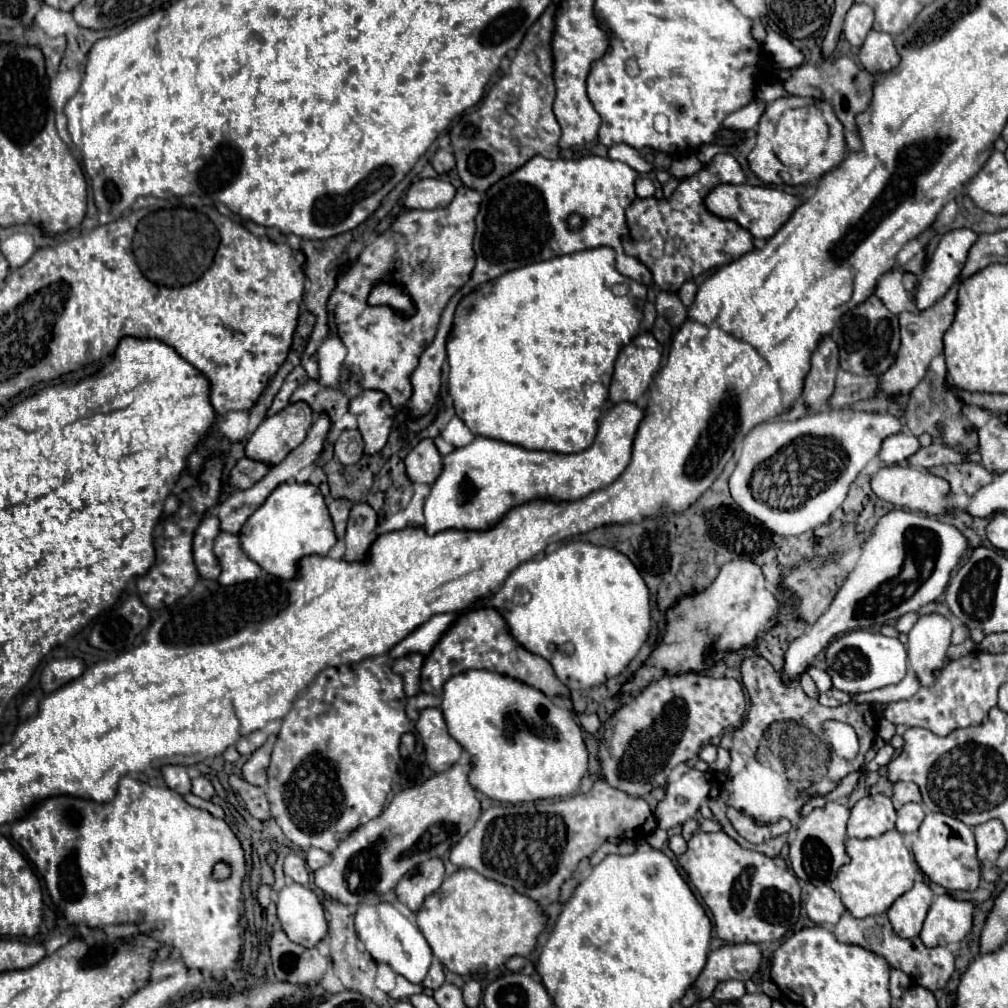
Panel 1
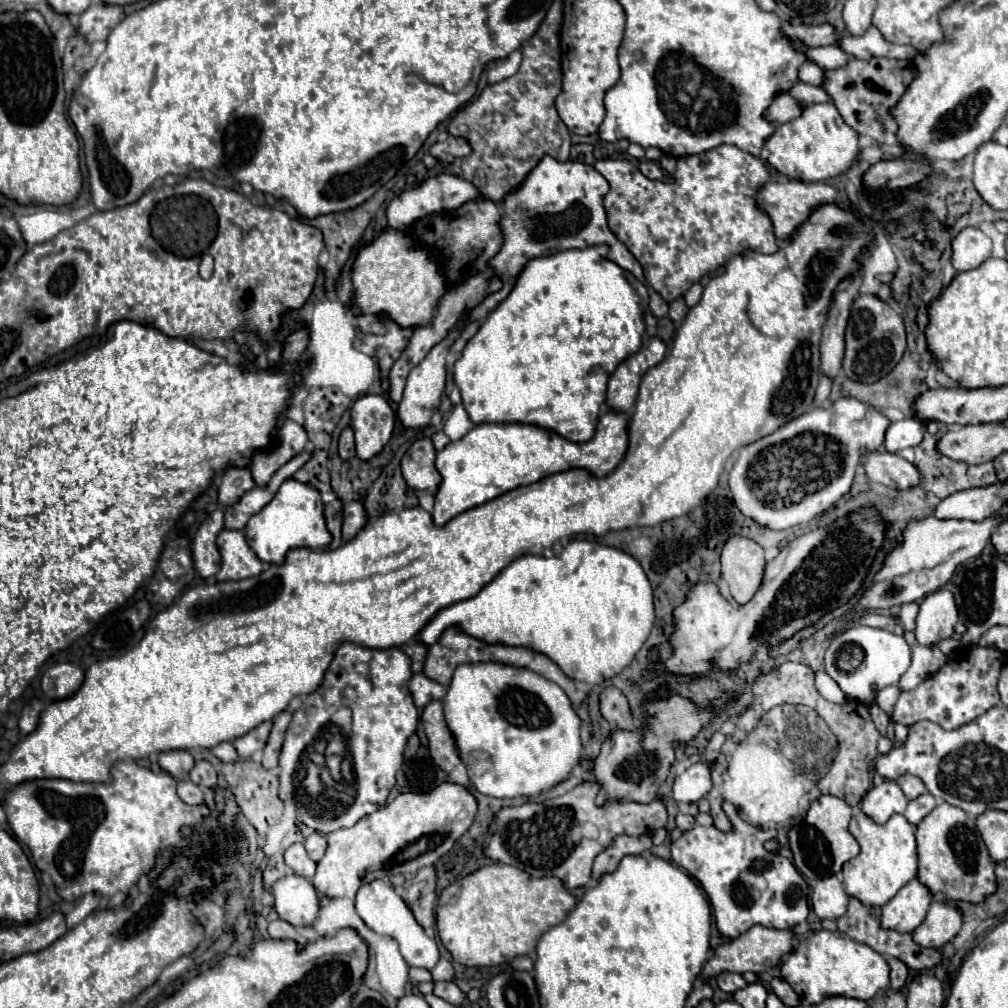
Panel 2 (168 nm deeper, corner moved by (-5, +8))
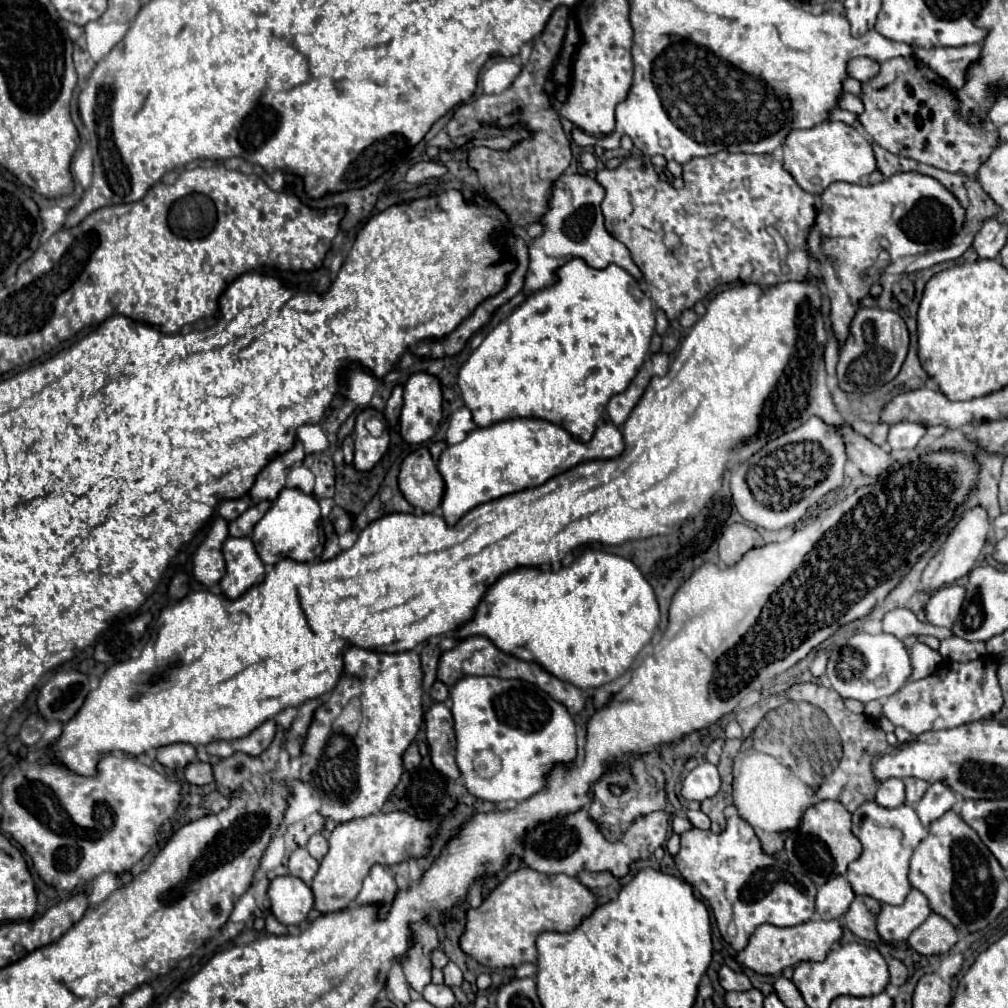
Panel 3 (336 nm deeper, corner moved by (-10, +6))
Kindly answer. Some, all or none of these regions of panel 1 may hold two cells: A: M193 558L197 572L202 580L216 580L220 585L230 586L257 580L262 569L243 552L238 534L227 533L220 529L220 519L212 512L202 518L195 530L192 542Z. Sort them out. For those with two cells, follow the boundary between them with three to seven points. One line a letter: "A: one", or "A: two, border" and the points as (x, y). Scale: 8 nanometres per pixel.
A: two, border (220, 530), (214, 538), (212, 547), (212, 552), (221, 569), (216, 579)

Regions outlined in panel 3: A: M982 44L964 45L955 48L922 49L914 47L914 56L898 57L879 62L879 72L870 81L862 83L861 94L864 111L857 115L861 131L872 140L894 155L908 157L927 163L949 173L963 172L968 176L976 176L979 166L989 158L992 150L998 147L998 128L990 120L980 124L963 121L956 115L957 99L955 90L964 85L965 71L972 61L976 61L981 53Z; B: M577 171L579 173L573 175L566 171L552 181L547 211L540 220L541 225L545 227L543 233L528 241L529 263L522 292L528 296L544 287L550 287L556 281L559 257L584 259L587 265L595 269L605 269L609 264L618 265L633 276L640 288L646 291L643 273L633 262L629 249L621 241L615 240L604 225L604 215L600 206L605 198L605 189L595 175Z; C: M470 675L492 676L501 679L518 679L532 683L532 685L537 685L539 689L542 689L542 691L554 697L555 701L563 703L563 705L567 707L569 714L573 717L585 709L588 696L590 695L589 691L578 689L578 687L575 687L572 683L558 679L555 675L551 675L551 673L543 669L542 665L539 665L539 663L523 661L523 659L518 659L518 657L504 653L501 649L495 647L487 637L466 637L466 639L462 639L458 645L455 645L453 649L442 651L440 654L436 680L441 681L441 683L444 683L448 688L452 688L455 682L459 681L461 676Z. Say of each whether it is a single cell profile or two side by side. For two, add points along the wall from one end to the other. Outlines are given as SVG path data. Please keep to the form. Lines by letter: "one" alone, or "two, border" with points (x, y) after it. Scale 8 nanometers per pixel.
A: two, border (913, 56), (916, 56), (932, 68), (954, 90)
B: one
C: one

